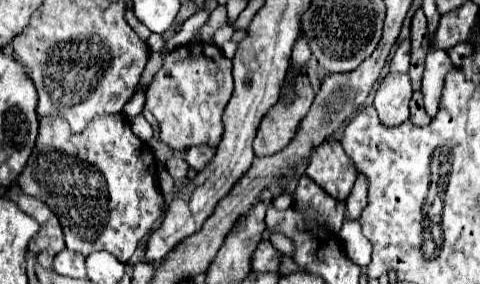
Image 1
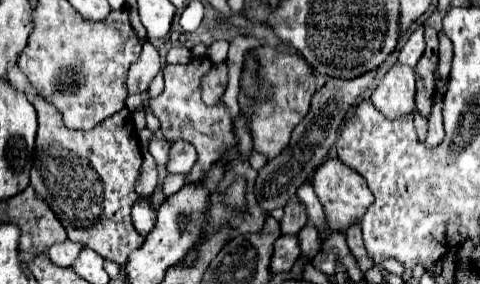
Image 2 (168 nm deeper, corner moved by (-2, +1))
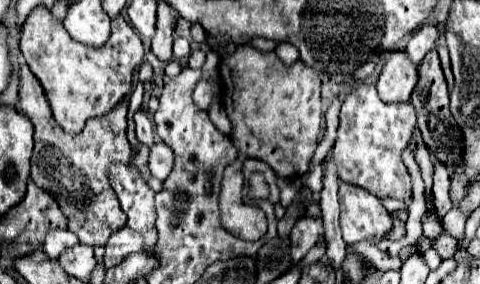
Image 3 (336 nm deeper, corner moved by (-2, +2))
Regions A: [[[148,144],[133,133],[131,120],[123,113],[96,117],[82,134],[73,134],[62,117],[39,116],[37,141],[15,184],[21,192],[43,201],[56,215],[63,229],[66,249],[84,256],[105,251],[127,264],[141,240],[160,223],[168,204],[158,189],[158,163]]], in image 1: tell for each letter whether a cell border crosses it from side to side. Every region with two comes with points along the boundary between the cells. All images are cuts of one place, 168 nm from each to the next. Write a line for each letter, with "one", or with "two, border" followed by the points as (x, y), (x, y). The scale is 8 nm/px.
A: one

